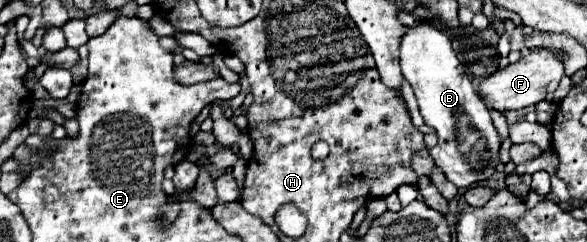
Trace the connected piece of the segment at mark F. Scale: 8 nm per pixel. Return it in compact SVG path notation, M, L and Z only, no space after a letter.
M541 48L541 50L533 50L529 56L523 56L519 62L509 64L507 68L497 70L489 78L485 78L479 86L479 94L485 100L485 104L493 110L501 110L501 112L521 110L545 100L547 94L555 92L563 74L565 74L563 58L549 48Z

